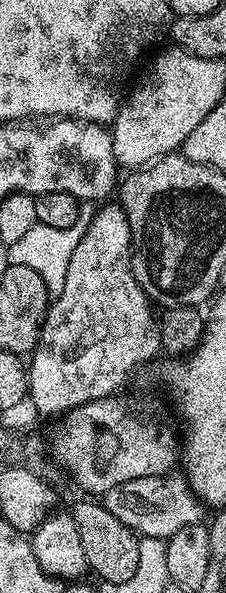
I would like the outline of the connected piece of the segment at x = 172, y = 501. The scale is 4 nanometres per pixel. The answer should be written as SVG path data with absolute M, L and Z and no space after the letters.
M147 476L139 480L127 480L127 484L119 484L103 495L103 505L115 520L127 524L134 534L141 538L168 539L179 528L185 528L196 522L201 522L203 503L190 490L184 477L177 476Z

